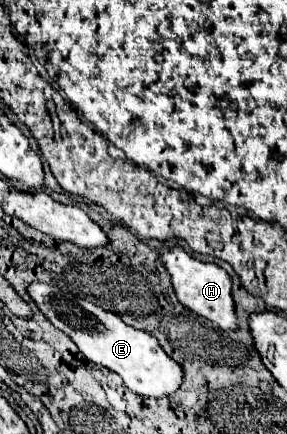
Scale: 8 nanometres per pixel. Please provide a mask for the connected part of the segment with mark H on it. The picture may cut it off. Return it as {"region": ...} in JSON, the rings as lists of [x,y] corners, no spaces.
{"region":[[[172,247],[172,249],[164,251],[160,257],[162,257],[162,261],[168,267],[168,273],[172,277],[176,297],[186,309],[210,319],[212,323],[216,323],[224,331],[236,331],[238,329],[236,303],[232,299],[232,279],[226,273],[226,269],[218,267],[216,263],[202,263],[202,261],[190,257],[180,247]]]}

